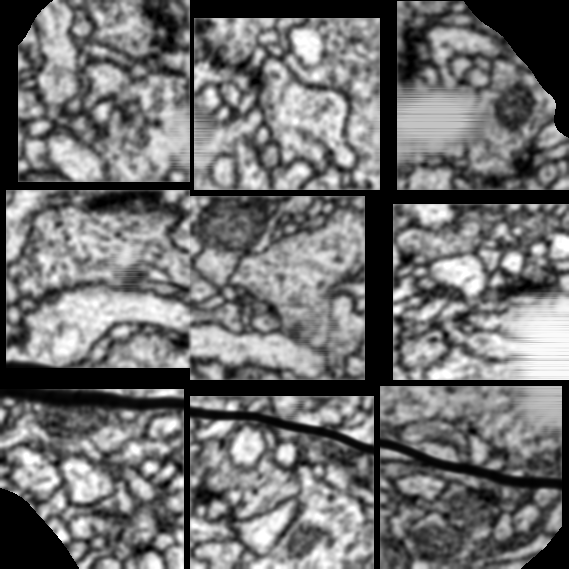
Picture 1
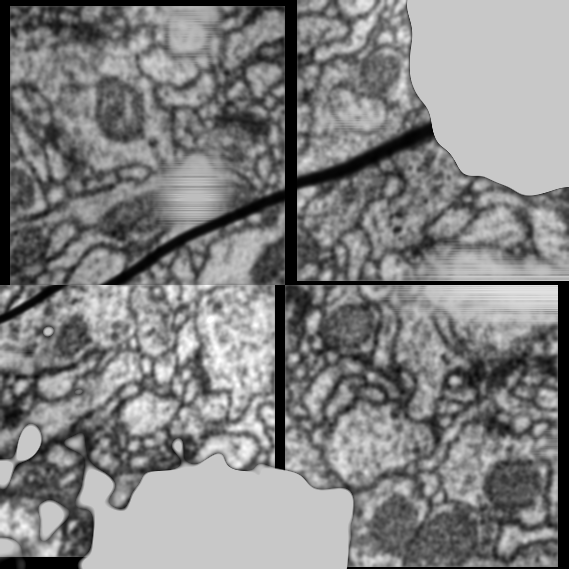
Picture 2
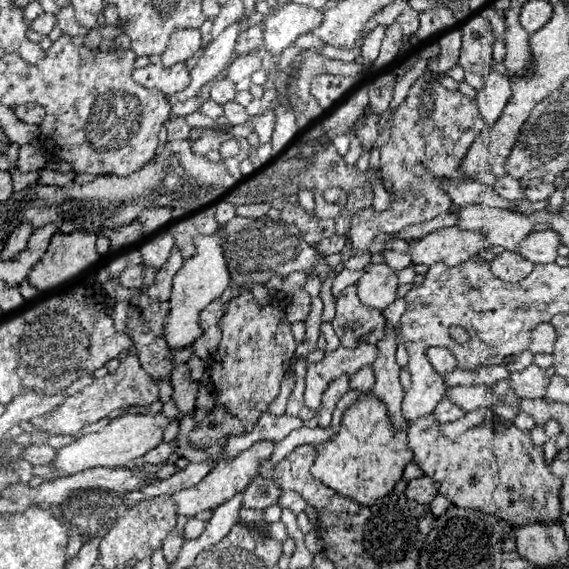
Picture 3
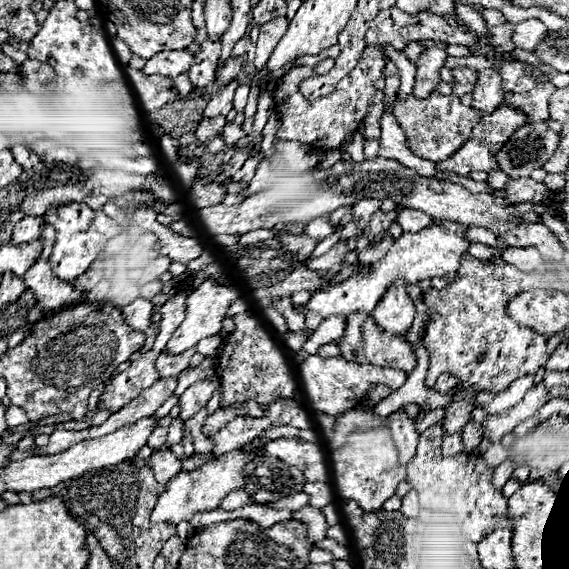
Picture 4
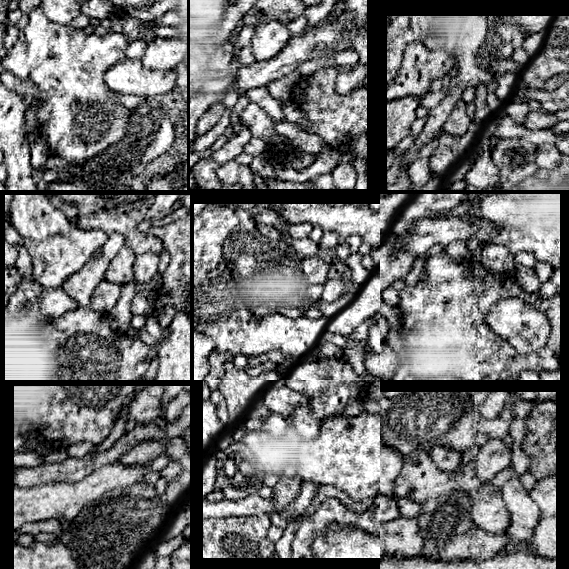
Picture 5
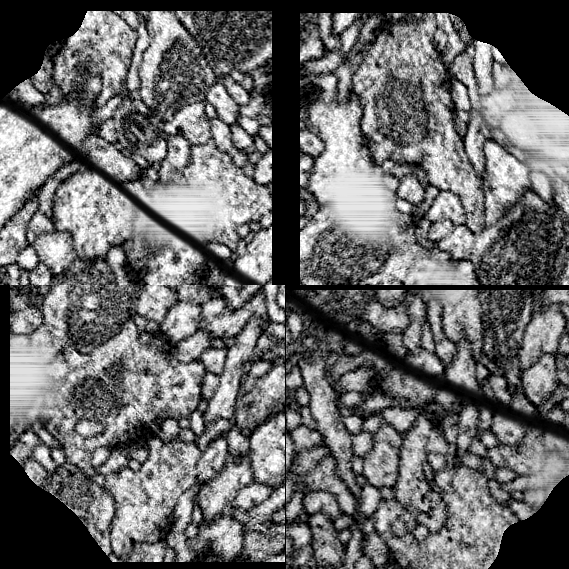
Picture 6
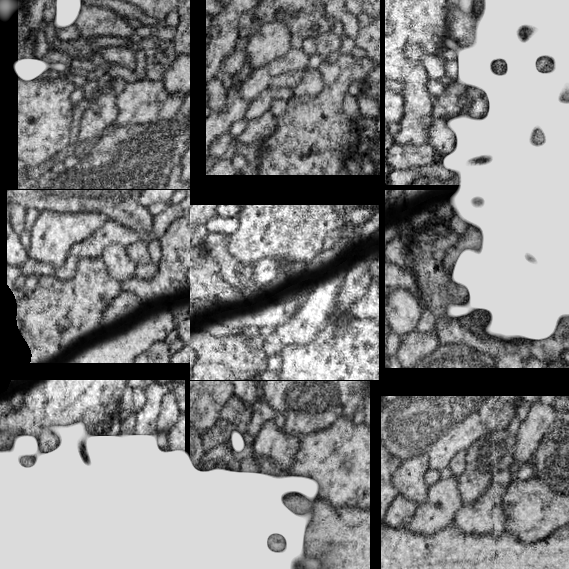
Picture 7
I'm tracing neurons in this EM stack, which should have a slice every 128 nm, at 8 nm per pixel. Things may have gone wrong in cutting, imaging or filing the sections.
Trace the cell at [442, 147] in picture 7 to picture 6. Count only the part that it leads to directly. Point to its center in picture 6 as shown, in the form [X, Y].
[322, 502]

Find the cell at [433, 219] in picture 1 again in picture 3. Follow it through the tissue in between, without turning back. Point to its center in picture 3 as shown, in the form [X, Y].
[230, 477]

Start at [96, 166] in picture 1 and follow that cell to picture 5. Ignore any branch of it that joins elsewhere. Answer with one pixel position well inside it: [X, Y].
[198, 290]

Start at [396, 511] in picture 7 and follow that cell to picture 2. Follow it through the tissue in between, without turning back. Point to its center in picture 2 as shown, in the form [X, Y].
[429, 483]

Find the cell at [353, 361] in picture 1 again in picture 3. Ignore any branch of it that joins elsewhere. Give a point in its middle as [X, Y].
[133, 277]

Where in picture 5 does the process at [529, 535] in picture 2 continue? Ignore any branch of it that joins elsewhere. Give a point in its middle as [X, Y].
[525, 514]

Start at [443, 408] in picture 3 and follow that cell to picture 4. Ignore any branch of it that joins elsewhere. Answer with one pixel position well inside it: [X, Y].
[452, 445]

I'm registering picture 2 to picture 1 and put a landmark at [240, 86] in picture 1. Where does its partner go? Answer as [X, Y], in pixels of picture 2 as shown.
[442, 415]

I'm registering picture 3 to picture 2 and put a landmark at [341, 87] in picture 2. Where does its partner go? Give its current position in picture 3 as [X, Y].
[324, 74]

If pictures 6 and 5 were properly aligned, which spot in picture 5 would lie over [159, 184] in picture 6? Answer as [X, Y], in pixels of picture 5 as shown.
[259, 418]

